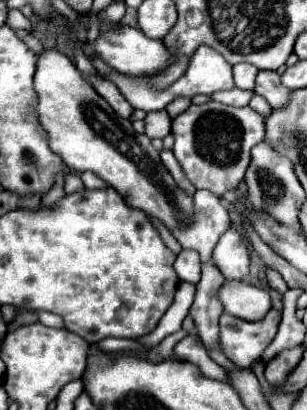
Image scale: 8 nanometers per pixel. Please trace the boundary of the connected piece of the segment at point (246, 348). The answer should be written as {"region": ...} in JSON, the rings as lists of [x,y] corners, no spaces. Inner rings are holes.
{"region":[[[271,309],[259,323],[247,323],[223,313],[219,319],[219,341],[223,353],[237,367],[251,367],[251,363],[259,359],[265,347],[273,341],[279,321],[281,313],[275,309]]]}

